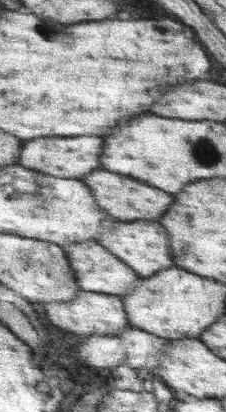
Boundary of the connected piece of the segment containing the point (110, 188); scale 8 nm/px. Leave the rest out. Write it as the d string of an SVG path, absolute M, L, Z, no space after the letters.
M94 171L94 175L88 175L84 180L94 192L96 201L102 206L102 211L112 215L122 222L136 221L137 219L154 220L162 219L170 205L174 203L174 195L166 191L158 191L156 187L150 187L146 183L140 183L136 179L130 179L126 175L114 175L110 171Z

